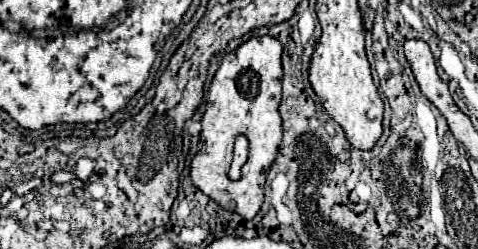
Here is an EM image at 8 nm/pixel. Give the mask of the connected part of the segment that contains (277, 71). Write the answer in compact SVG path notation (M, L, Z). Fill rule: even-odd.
M251 37L249 41L241 43L237 49L229 51L209 87L209 97L207 97L207 109L203 113L203 131L201 131L201 141L199 141L199 151L191 161L191 179L193 185L203 191L207 197L211 197L215 203L219 203L227 211L235 211L245 219L253 219L257 211L261 209L263 203L263 187L267 173L277 157L283 127L281 127L281 117L279 117L279 103L281 103L281 79L283 79L283 67L281 67L281 53L283 45L275 37ZM237 135L245 135L249 141L249 157L247 163L243 165L243 175L239 181L231 181L229 177L217 177L217 173L227 173L229 163L231 163L231 151L233 151L233 139Z

